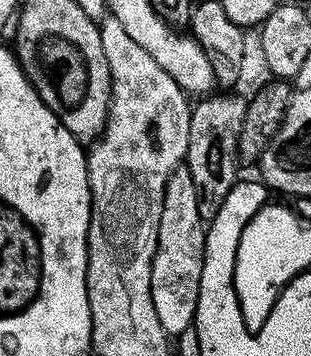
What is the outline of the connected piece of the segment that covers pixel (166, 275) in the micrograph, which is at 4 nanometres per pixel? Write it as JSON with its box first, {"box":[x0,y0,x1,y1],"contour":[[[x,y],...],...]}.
{"box":[150,166,207,338],"contour":[[[179,166],[168,178],[168,186],[164,190],[164,210],[160,210],[158,245],[152,258],[150,279],[152,306],[156,306],[156,318],[160,318],[160,326],[164,326],[167,337],[178,338],[193,325],[200,298],[207,235],[198,205],[196,182],[192,182],[192,174],[186,167]]]}

